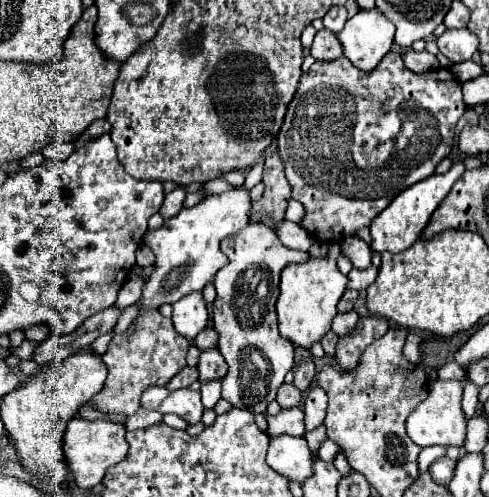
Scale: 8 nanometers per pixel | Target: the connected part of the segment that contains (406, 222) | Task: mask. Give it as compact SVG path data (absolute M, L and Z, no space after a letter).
M454 162L452 168L446 172L446 174L440 174L440 176L430 176L422 182L416 182L414 186L402 190L402 194L398 194L386 210L382 210L382 214L378 214L374 218L374 222L370 224L370 236L372 236L372 242L370 242L370 248L374 252L404 252L408 246L412 246L424 226L428 224L432 212L438 208L438 204L444 200L444 196L450 192L452 184L464 174L464 162Z

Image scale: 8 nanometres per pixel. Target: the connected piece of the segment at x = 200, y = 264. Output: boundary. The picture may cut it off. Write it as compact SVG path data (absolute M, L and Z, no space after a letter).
M236 188L236 190L224 192L224 194L212 194L206 200L202 200L200 204L196 204L194 208L184 208L176 218L166 220L166 224L162 228L148 230L144 240L152 248L156 262L154 262L154 272L142 286L142 296L138 298L138 310L160 310L162 304L178 302L186 294L200 292L208 282L212 282L216 272L222 268L222 264L226 266L226 254L222 254L220 242L226 234L238 232L250 224L250 220L248 220L250 204L252 204L250 194L244 188Z

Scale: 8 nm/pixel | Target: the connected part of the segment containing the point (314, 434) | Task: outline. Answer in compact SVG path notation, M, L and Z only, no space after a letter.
M320 426L320 428L312 430L312 432L308 432L304 438L308 440L308 446L310 446L310 452L312 452L312 460L318 460L318 448L326 440L326 428Z

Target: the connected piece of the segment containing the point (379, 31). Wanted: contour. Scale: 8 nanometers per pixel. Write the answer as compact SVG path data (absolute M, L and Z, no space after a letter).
M378 8L358 10L348 18L336 38L342 44L344 56L350 58L356 68L370 72L390 52L394 44L394 24L386 20Z

